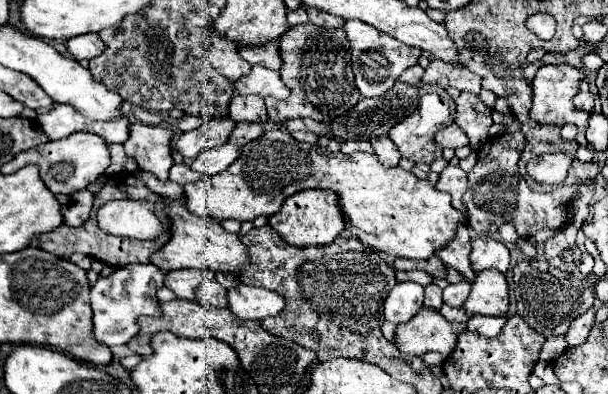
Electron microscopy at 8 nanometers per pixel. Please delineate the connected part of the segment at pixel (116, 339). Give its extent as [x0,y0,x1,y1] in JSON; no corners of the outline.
[91,264,163,348]

